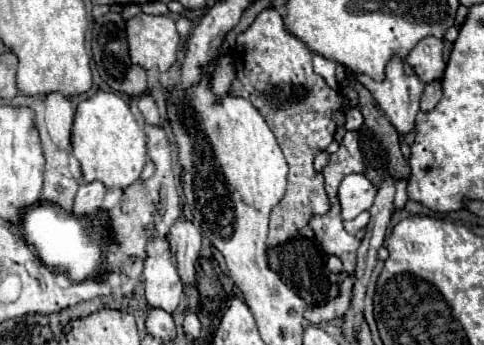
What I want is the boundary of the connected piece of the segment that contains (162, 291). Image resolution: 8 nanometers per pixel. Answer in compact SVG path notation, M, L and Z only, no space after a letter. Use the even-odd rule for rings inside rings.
M153 239L147 245L147 261L143 273L143 285L147 303L155 309L175 313L183 295L183 283L177 269L171 263L171 251L167 239Z

